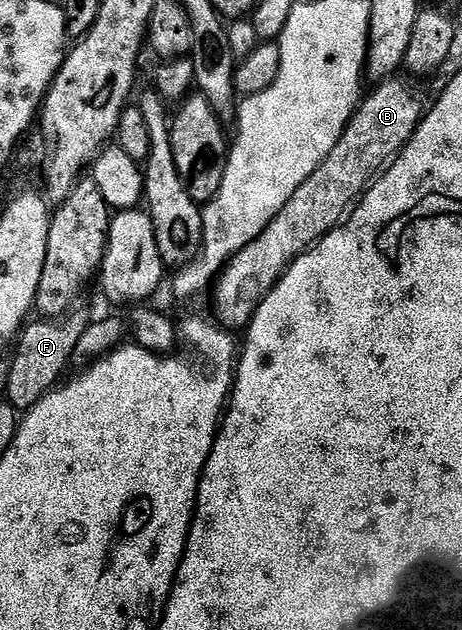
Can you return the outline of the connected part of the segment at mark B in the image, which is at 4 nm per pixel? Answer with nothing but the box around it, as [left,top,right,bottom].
[212,77,423,333]

